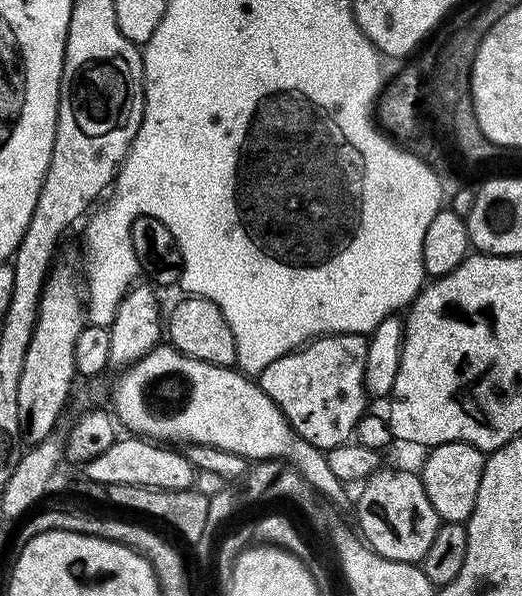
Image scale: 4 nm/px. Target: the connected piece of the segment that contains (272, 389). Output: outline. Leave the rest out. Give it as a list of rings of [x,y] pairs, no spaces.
[[[333,334],[316,336],[301,348],[269,362],[257,378],[259,389],[278,406],[292,430],[314,448],[330,450],[348,443],[356,435],[358,422],[368,411],[369,393],[365,383],[365,350],[367,336],[363,334]]]

